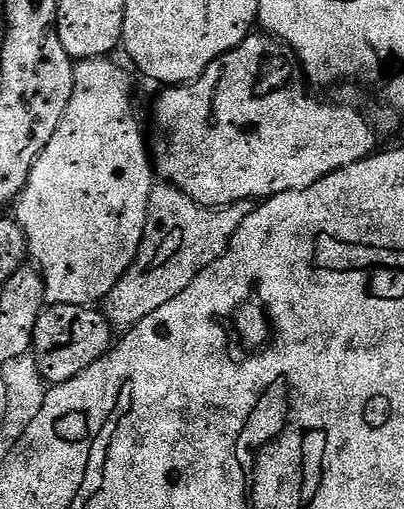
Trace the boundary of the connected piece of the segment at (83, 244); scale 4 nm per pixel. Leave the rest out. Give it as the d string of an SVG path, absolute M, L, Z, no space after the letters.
M83 58L75 65L72 100L68 100L52 140L32 164L26 187L16 199L16 221L24 228L29 257L46 285L47 303L55 306L93 307L109 296L138 254L148 220L148 200L156 185L152 154L150 158L142 126L130 103L130 78L110 61L114 60Z

